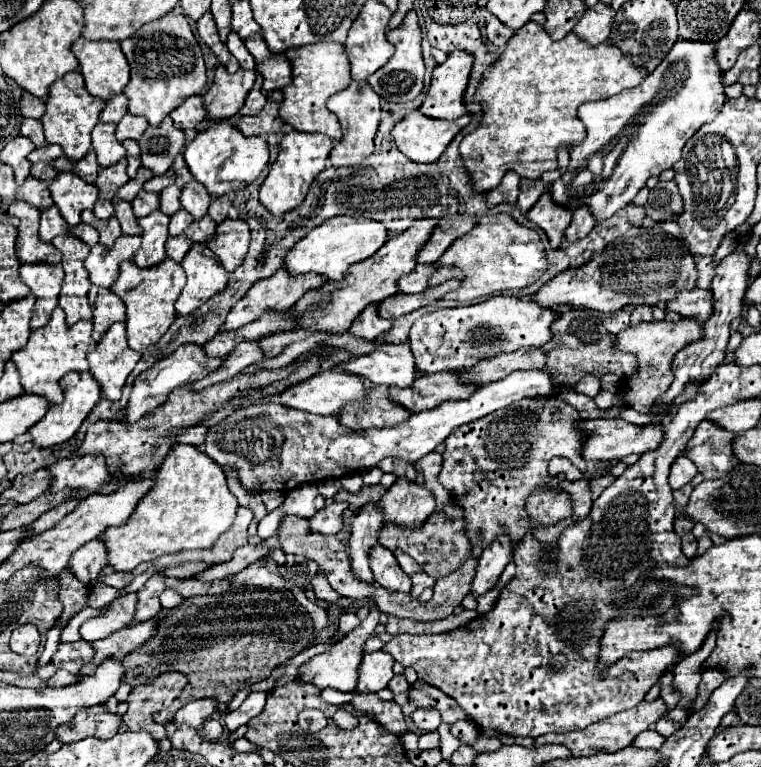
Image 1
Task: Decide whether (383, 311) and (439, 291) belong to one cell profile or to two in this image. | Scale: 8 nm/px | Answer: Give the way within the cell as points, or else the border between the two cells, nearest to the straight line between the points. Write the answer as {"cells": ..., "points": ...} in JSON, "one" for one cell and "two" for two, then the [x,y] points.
{"cells":"one","points":[[409,302]]}

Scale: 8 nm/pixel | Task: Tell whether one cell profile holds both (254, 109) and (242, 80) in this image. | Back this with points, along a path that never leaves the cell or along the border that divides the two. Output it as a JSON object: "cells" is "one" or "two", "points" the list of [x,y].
{"cells":"two","points":[[238,116],[240,109],[244,106],[246,97],[248,96],[250,89],[252,89],[252,87],[254,86],[254,81],[256,80],[257,74]]}

